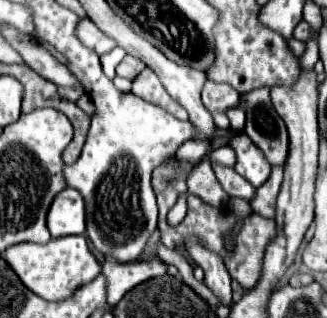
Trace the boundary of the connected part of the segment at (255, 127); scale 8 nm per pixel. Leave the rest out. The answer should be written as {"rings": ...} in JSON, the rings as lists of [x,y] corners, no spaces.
{"rings":[[[259,88],[243,96],[247,124],[245,134],[265,154],[271,166],[285,166],[289,154],[289,136],[283,120],[275,114],[269,100],[269,88]]]}

